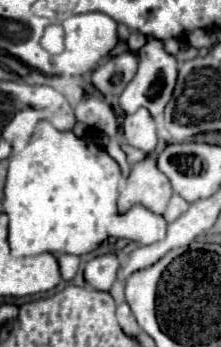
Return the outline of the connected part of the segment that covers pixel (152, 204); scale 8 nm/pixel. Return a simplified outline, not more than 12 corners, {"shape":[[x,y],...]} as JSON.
{"shape":[[155,158],[131,168],[119,210],[163,214],[173,188]]}

